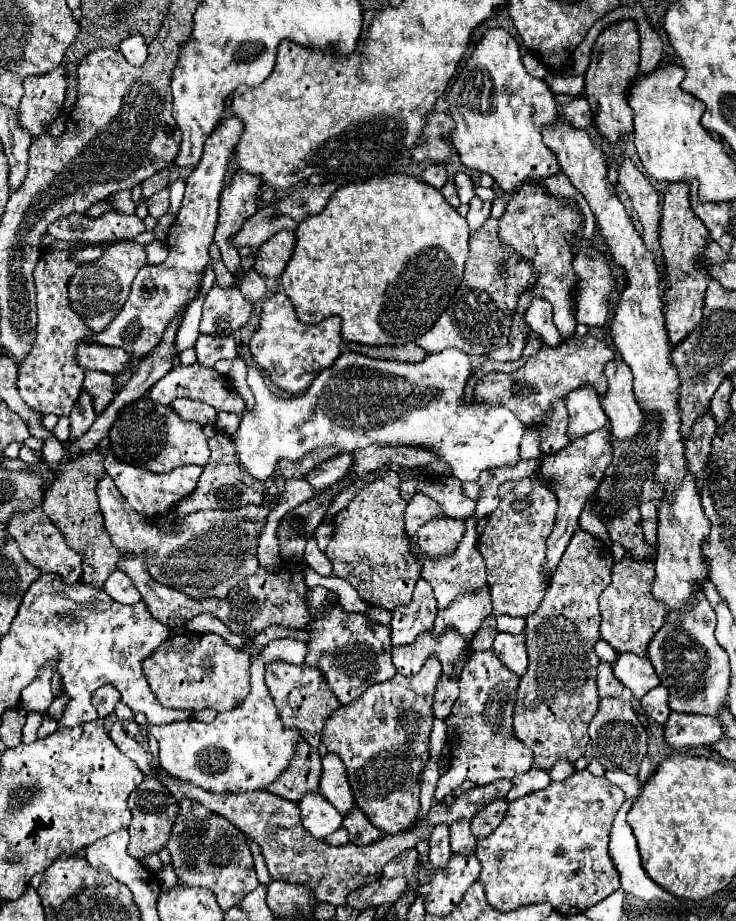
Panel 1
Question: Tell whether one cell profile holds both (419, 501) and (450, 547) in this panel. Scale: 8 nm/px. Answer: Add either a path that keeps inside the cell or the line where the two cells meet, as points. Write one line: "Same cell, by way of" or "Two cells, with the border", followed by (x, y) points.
Two cells, with the border (414, 539), (416, 537), (417, 531), (424, 524), (426, 524), (426, 522), (446, 517)

